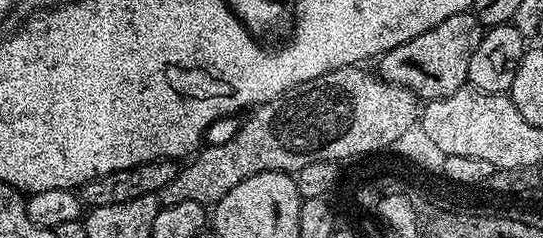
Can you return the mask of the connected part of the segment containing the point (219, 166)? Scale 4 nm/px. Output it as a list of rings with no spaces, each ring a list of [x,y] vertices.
[[[360,65],[334,69],[330,73],[322,73],[322,77],[314,77],[314,81],[299,83],[297,87],[285,91],[269,103],[259,104],[249,114],[253,115],[237,129],[233,139],[197,150],[191,160],[193,163],[177,170],[174,181],[167,183],[158,192],[161,204],[169,207],[178,205],[178,201],[198,201],[205,205],[215,205],[222,197],[226,197],[226,193],[230,193],[230,189],[234,189],[234,185],[258,173],[295,173],[306,165],[314,165],[314,161],[330,161],[333,164],[339,159],[356,161],[360,156],[375,156],[383,152],[383,147],[395,148],[402,135],[417,126],[418,96],[410,89],[387,83],[379,74],[372,72],[371,75],[370,72],[363,71],[364,69]]]

